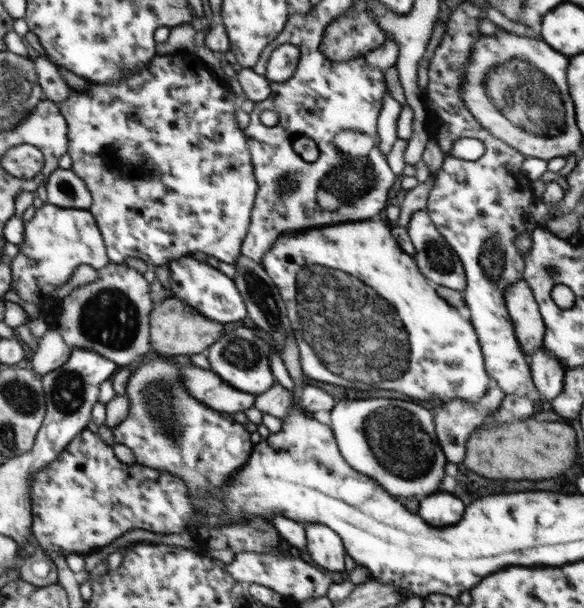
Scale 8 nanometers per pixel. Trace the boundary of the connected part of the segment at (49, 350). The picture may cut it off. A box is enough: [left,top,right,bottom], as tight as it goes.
[32,327,72,376]

